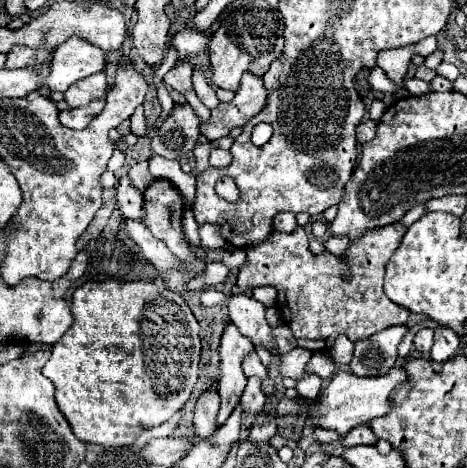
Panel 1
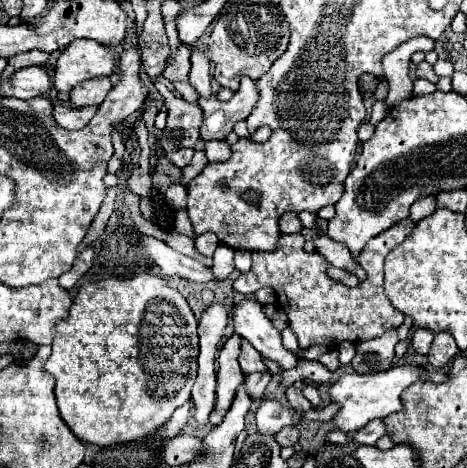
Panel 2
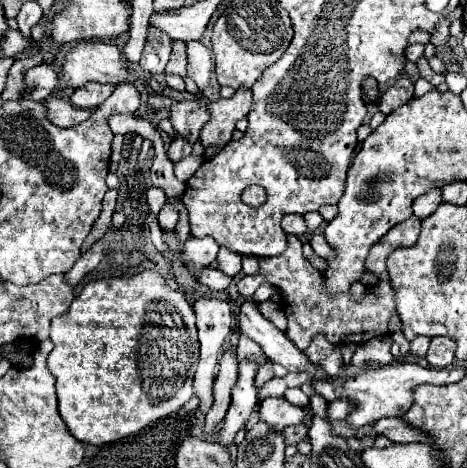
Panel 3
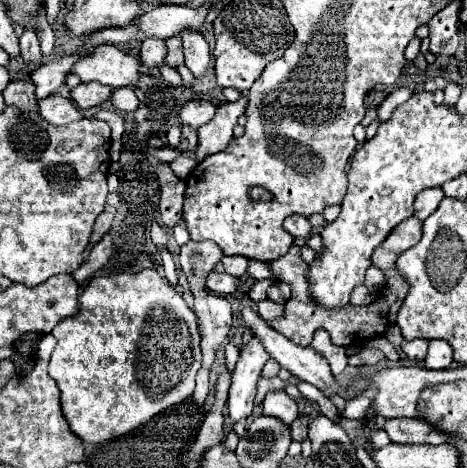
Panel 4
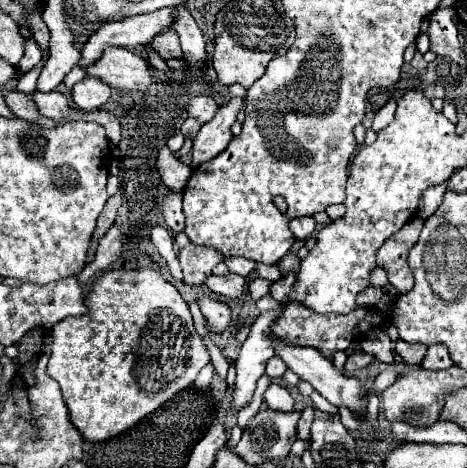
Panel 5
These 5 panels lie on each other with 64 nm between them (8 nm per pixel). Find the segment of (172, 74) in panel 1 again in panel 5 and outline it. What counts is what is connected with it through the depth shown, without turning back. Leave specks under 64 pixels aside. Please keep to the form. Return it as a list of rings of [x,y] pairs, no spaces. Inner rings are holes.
[[[174,30],[172,32],[164,32],[164,36],[156,36],[156,40],[152,40],[152,44],[156,44],[156,50],[162,56],[162,60],[182,58],[180,40],[178,40],[178,34]]]

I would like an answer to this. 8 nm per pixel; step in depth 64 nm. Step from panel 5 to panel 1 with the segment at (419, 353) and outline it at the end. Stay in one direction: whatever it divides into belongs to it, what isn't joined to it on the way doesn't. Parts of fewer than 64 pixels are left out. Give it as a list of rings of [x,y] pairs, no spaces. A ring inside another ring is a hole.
[[[420,328],[414,336],[414,346],[416,350],[420,352],[430,352],[432,348],[432,336],[434,336],[434,330],[432,328]]]

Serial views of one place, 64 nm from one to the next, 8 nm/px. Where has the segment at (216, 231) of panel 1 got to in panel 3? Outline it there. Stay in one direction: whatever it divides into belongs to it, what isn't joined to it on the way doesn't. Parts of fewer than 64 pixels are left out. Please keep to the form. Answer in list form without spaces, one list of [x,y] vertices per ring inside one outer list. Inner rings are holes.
[[[212,236],[206,238],[190,238],[184,246],[184,258],[188,258],[190,262],[194,262],[196,266],[208,266],[216,254],[218,254],[218,244]]]

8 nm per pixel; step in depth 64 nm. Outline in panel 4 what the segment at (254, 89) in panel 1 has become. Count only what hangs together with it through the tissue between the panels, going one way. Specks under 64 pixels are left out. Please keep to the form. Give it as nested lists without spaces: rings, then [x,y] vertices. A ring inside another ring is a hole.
[[[242,94],[236,102],[222,102],[216,106],[214,118],[198,130],[198,148],[196,158],[202,162],[206,156],[216,154],[228,146],[232,140],[232,130],[238,118],[246,112],[248,98]]]

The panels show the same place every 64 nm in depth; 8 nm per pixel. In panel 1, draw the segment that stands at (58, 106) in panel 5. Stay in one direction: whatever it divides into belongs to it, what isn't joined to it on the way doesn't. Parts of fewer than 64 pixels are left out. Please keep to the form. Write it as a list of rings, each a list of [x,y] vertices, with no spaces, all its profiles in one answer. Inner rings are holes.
[[[104,98],[94,100],[80,108],[64,108],[60,112],[60,122],[72,130],[84,130],[96,118],[96,114],[102,112],[102,108],[104,108]]]

